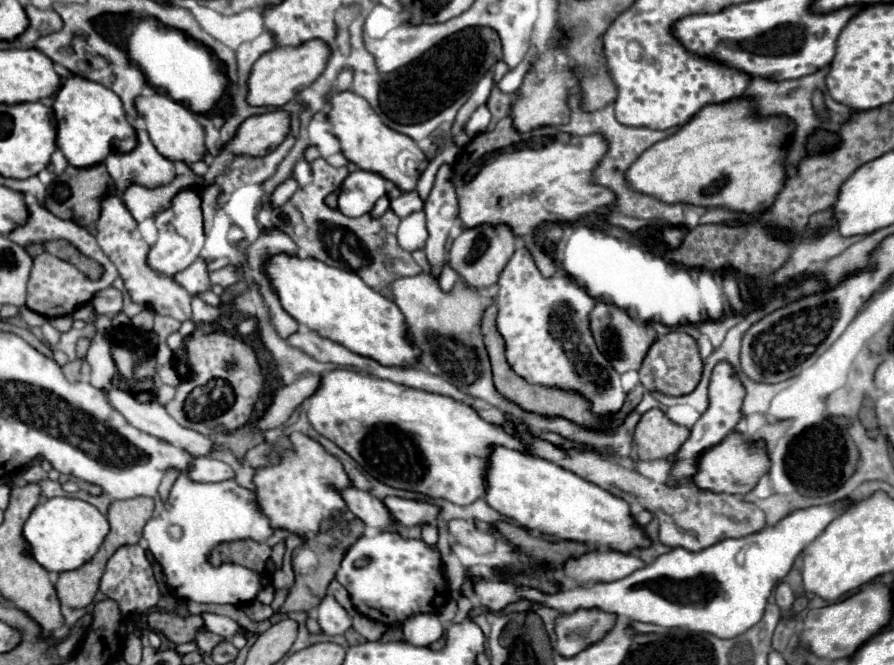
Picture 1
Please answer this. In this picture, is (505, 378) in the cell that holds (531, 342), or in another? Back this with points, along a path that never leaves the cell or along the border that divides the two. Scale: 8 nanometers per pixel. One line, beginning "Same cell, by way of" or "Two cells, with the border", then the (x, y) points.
Two cells, with the border (494, 304), (497, 306), (497, 327), (500, 334), (504, 337), (505, 355), (512, 370), (528, 382), (561, 388), (562, 390), (576, 391), (588, 400)

